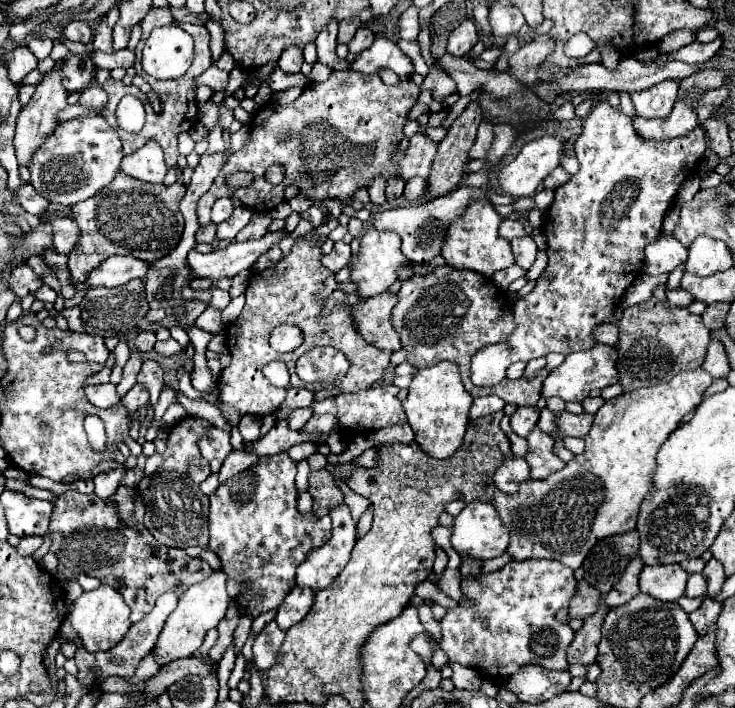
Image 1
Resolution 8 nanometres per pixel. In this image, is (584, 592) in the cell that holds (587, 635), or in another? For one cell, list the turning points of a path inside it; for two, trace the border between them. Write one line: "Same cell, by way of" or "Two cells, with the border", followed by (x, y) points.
Two cells, with the border (584, 621), (586, 618), (588, 618), (588, 616), (592, 616), (592, 614), (595, 614), (597, 612), (597, 607), (599, 607), (600, 602), (602, 600)

